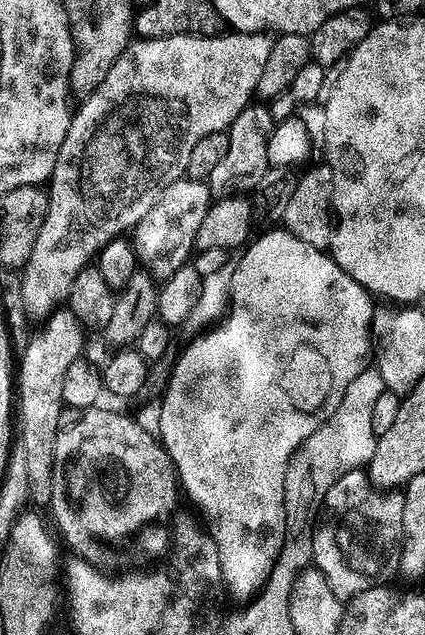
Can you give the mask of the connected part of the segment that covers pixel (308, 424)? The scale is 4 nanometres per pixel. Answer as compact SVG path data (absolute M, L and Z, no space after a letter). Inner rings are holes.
M285 227L277 228L270 229L259 237L257 234L241 250L237 258L235 274L232 275L230 283L228 308L217 324L199 332L195 336L199 337L195 341L188 342L186 350L179 355L178 362L170 373L170 382L166 385L162 406L158 409L158 429L156 428L157 436L168 451L175 469L178 470L181 492L185 496L187 493L198 504L203 517L201 520L220 551L223 580L231 596L246 597L245 599L253 598L266 582L280 555L280 547L284 543L286 464L290 462L296 450L302 448L307 439L340 407L340 399L344 399L344 391L347 390L348 383L368 368L368 362L372 357L372 334L369 328L374 313L374 306L372 307L370 303L372 294L363 285L356 283L356 279L352 279L348 271L339 267L329 252L312 247L312 243L304 243L304 239L296 239L296 235L292 235Z

